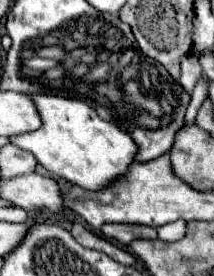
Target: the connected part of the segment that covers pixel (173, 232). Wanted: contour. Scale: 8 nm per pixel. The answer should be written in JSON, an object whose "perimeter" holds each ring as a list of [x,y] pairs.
{"perimeter":[[[175,221],[159,227],[157,231],[159,231],[159,239],[163,241],[179,241],[185,235],[185,229],[187,229],[187,221]]]}

